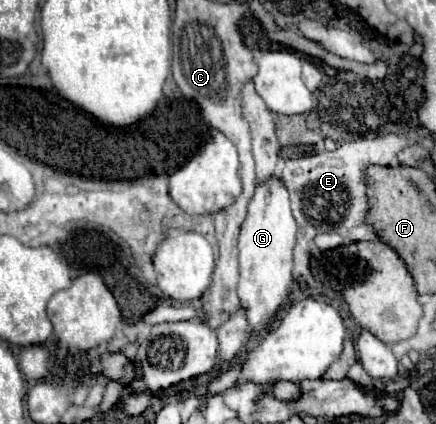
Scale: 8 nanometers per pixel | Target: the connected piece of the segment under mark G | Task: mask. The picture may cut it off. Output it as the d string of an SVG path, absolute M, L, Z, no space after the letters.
M278 176L256 184L256 192L248 202L248 214L240 226L238 260L240 260L240 304L246 308L248 324L260 332L274 320L280 306L288 300L292 288L292 252L296 244L296 220L290 212L288 190Z

